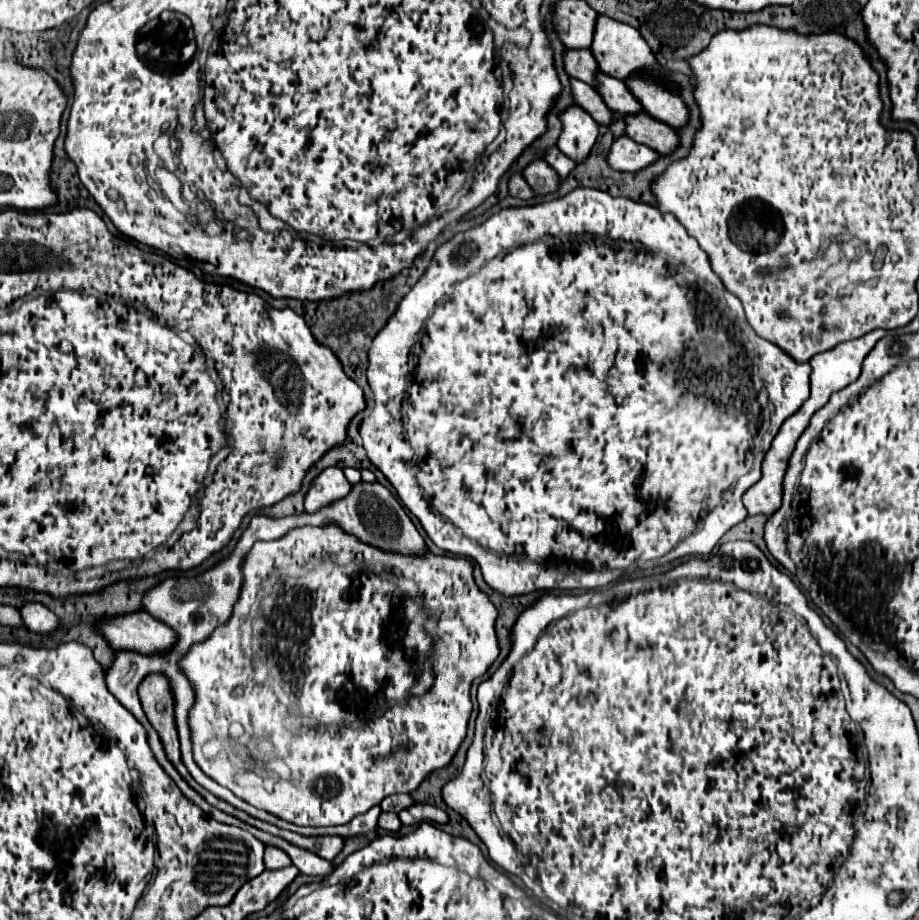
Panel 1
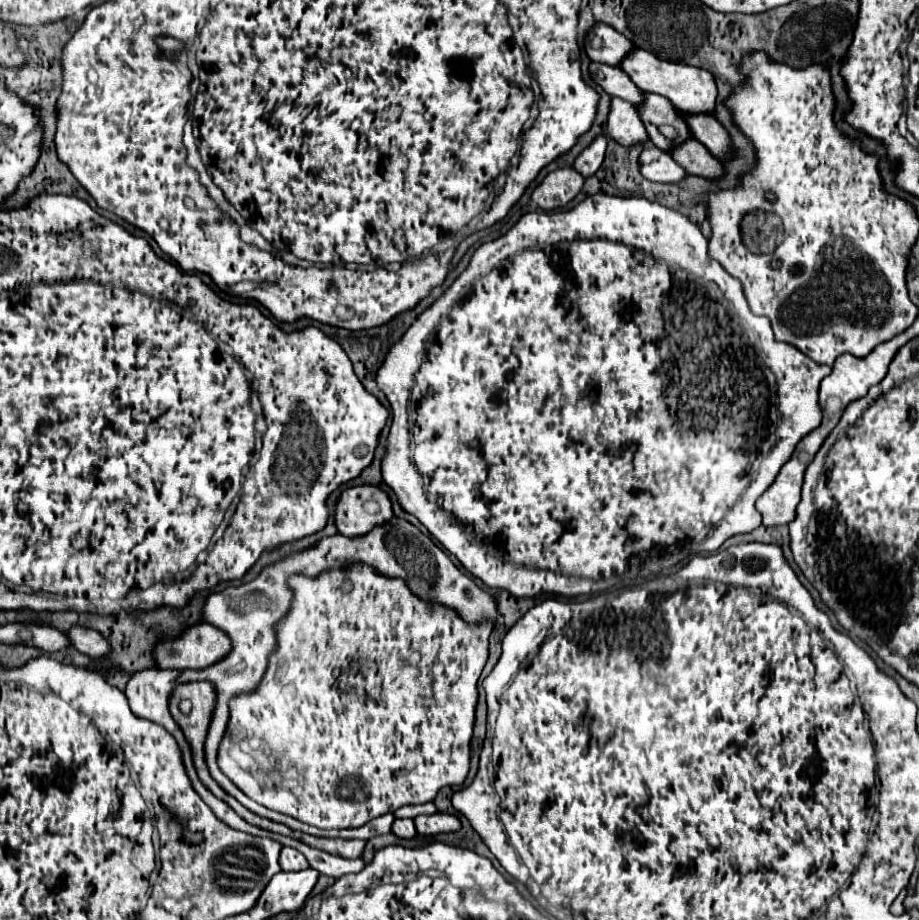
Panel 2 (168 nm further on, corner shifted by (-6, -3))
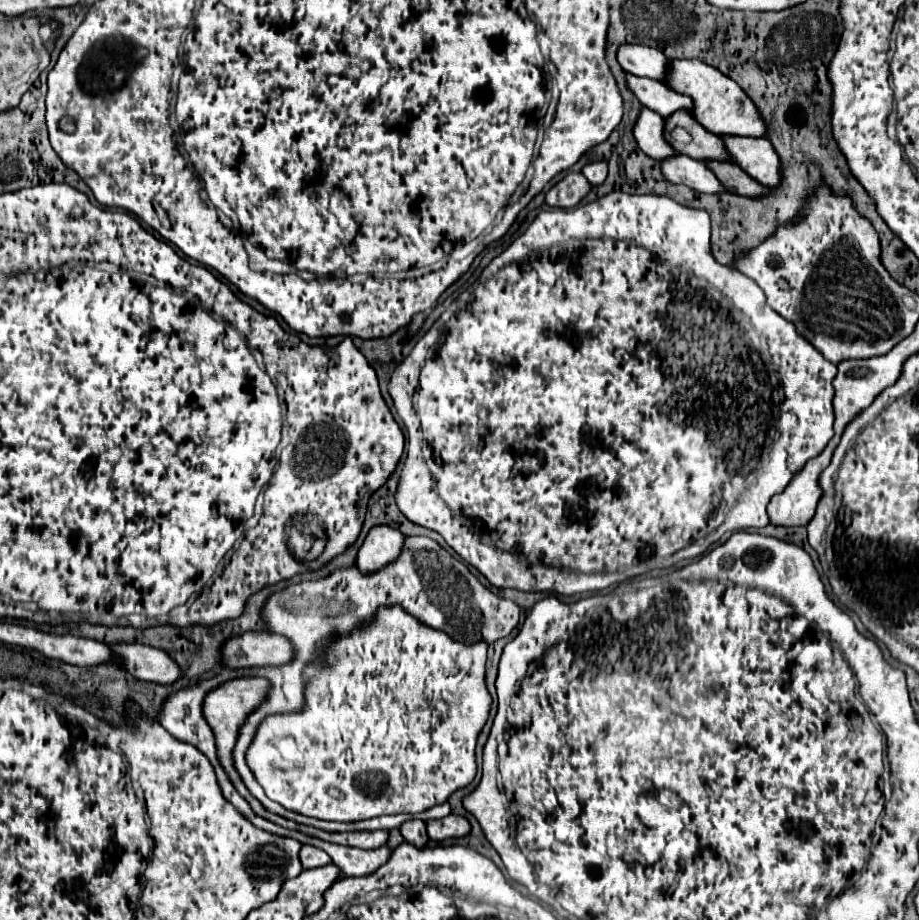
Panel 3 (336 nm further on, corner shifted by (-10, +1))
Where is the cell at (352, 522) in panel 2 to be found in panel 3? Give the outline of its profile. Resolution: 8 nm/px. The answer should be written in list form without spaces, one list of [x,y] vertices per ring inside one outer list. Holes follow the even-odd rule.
[[[374,527],[360,553],[358,553],[358,569],[364,571],[364,575],[372,575],[374,571],[380,571],[394,559],[398,559],[398,553],[404,549],[404,535],[392,527]]]

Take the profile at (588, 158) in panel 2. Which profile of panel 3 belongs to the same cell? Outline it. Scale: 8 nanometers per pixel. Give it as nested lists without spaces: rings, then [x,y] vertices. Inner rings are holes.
[[[598,161],[598,163],[590,163],[582,169],[582,175],[588,179],[590,185],[602,185],[606,175],[608,175],[608,165],[604,161]]]

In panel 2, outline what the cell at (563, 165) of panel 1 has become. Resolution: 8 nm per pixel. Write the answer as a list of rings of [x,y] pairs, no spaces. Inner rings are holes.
[[[562,167],[556,171],[550,171],[542,183],[532,191],[530,199],[544,211],[564,207],[570,199],[578,195],[582,189],[584,177],[578,175],[572,167]]]

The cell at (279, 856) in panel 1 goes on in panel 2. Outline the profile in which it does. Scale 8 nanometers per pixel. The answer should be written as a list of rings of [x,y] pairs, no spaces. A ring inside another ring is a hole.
[[[282,847],[280,867],[282,867],[282,871],[302,871],[302,869],[308,869],[310,865],[300,851],[296,851],[292,847]]]

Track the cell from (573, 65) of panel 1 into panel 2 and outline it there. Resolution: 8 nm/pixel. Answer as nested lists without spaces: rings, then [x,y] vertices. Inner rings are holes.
[[[592,63],[590,75],[592,81],[600,85],[602,91],[610,97],[620,97],[630,103],[642,103],[642,91],[630,81],[630,77],[622,69],[604,63]]]

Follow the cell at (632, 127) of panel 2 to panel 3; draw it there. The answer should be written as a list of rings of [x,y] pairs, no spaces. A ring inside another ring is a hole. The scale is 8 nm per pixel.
[[[646,107],[640,111],[640,117],[638,117],[638,123],[634,127],[634,137],[640,145],[640,149],[656,159],[656,161],[662,161],[662,159],[668,159],[672,155],[678,155],[678,151],[674,151],[674,147],[668,147],[668,141],[664,137],[664,119],[654,113],[654,111],[648,111]]]

